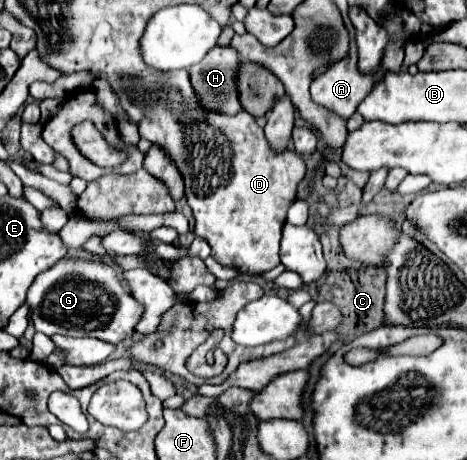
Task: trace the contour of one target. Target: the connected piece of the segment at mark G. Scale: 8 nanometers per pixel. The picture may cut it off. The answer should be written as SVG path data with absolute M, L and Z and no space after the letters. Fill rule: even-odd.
M61 258L49 270L37 276L29 294L27 306L37 332L47 336L91 336L111 344L119 344L133 336L145 308L125 288L123 280L113 272L113 266L93 258Z

